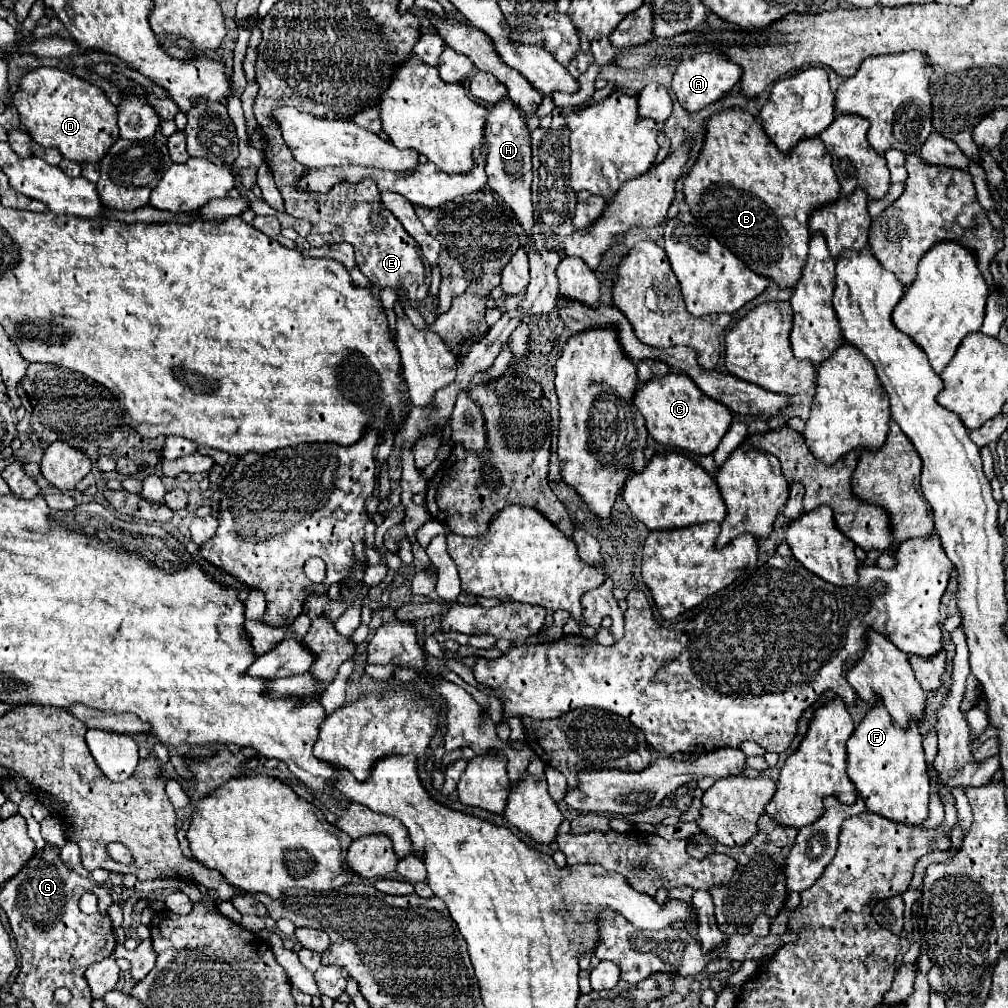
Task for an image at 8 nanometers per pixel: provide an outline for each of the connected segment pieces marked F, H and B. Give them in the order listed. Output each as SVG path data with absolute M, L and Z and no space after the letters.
M876 701L866 711L848 741L848 775L872 813L904 825L920 825L928 817L930 779L926 775L920 727L916 721L910 721L908 729L896 725L882 701Z
M504 99L494 105L494 109L488 113L484 139L488 147L486 155L486 175L488 175L488 187L502 197L506 207L512 209L516 215L516 221L526 231L526 239L530 243L530 229L534 227L532 219L532 201L530 201L530 185L532 185L532 161L530 161L530 133L526 127L526 119L522 111L510 101Z
M740 107L714 113L704 121L704 145L696 163L684 177L684 201L694 219L722 245L740 257L754 273L770 277L780 287L794 287L808 255L808 217L818 205L838 199L840 185L832 169L832 157L818 137L798 141L788 153L780 151L764 133L760 121Z

